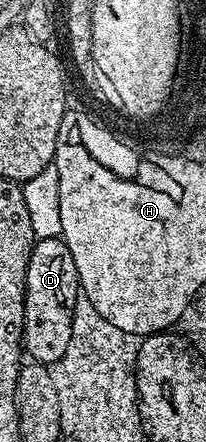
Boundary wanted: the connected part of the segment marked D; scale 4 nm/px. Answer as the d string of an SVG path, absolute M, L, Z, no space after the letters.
M61 237L39 238L34 243L24 296L24 324L22 325L22 348L33 361L58 358L65 350L69 338L69 306L73 296L79 296L80 288L74 284L72 255L60 244Z

